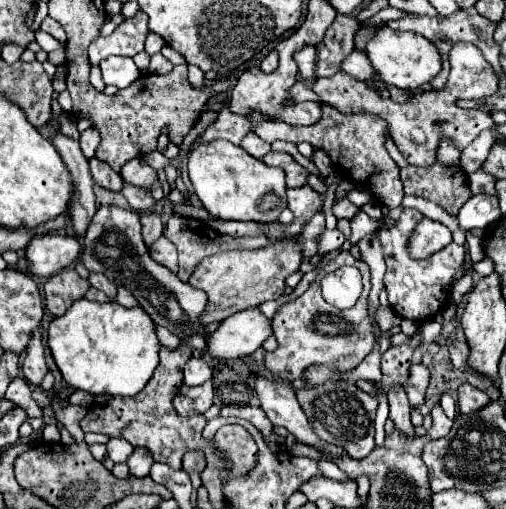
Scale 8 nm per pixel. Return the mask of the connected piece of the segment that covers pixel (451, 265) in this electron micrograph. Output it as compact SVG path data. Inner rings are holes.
M403 209L401 217L395 221L393 227L389 229L379 229L379 241L383 247L383 257L385 257L385 265L387 265L387 273L385 273L385 287L389 293L389 305L391 309L403 317L403 319L413 319L413 321L425 321L429 317L435 317L447 303L447 293L453 285L453 275L457 271L463 271L463 247L457 243L449 243L447 247L443 247L441 251L437 251L435 255L423 259L423 261L415 261L409 257L407 251L407 239L413 231L413 227L419 223L419 219L423 219L423 215L417 209Z

